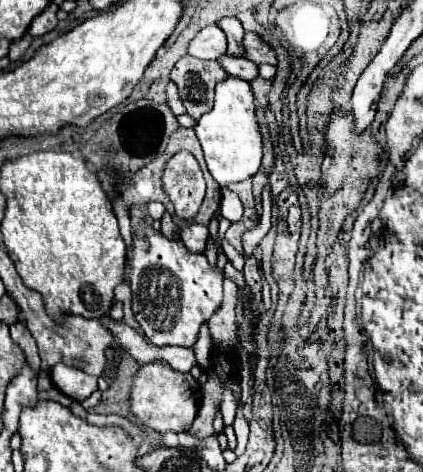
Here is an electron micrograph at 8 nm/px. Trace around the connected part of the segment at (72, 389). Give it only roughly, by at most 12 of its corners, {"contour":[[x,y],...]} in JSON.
{"contour":[[56,363],[52,383],[70,399],[84,401],[98,377]]}

